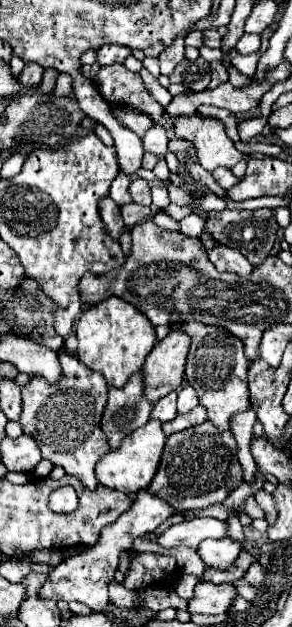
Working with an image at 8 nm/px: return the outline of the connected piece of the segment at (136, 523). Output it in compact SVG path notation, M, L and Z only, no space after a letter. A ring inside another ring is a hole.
M141 489L137 493L137 499L133 501L133 507L121 515L121 519L117 519L115 523L103 527L99 541L85 553L67 557L63 563L59 563L57 567L53 567L47 573L47 581L41 585L41 591L37 591L41 595L41 599L51 599L51 601L81 601L87 603L93 611L103 611L109 605L109 595L107 595L107 583L113 579L113 573L117 569L119 563L119 553L123 549L131 549L133 539L155 531L163 521L167 521L169 517L173 517L173 509L169 509L167 503L161 503L161 499L157 499L155 495L151 495L149 489Z

